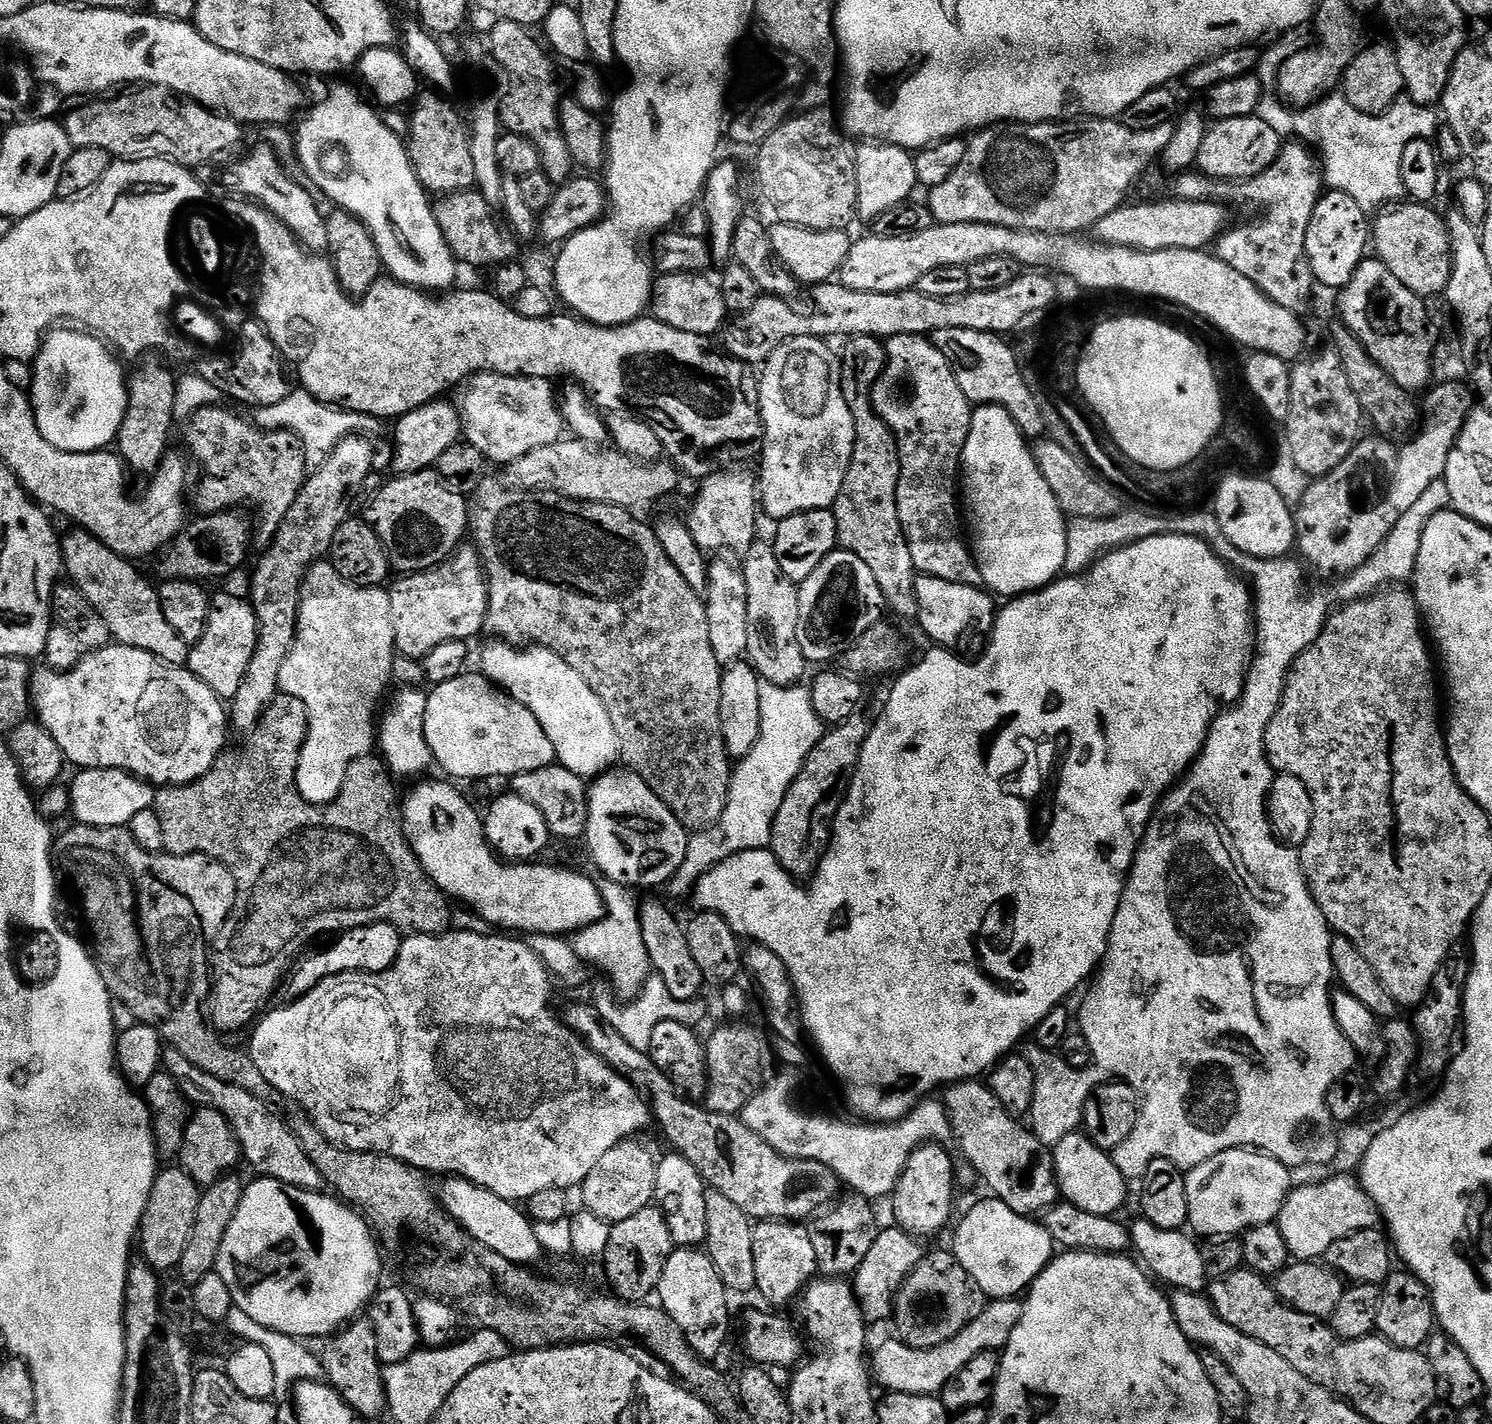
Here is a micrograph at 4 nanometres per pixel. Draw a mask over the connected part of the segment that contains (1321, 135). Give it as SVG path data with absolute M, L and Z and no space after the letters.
M1265 94L1258 102L1255 115L1281 138L1295 137L1297 141L1314 146L1322 165L1323 183L1331 191L1350 194L1365 210L1380 210L1405 199L1402 150L1415 140L1431 141L1436 132L1436 120L1438 124L1437 113L1431 107L1415 104L1407 98L1397 100L1379 116L1371 116L1350 106L1343 94L1329 94L1315 106L1303 110L1285 106L1279 95Z

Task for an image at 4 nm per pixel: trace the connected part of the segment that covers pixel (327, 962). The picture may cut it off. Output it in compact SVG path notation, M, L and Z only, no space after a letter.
M368 924L365 928L351 928L339 938L341 940L334 941L329 948L324 948L313 956L305 955L295 965L296 973L294 968L292 981L288 984L289 997L302 997L315 984L321 984L331 976L341 976L344 972L385 972L396 961L402 943L402 933L393 924Z

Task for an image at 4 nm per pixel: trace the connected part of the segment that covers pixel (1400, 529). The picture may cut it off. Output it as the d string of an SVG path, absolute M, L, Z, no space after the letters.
M1444 479L1433 482L1422 493L1422 498L1418 498L1418 502L1414 502L1414 506L1410 506L1410 511L1402 514L1398 526L1394 526L1394 530L1390 530L1390 538L1386 538L1386 542L1382 542L1382 546L1378 546L1376 553L1361 568L1343 577L1339 583L1341 585L1334 592L1335 598L1340 600L1338 602L1352 603L1372 596L1373 593L1385 589L1388 585L1402 584L1406 579L1409 581L1416 570L1418 546L1422 542L1422 530L1426 526L1426 522L1430 522L1430 518L1434 518L1434 514L1445 511L1449 505L1450 490Z

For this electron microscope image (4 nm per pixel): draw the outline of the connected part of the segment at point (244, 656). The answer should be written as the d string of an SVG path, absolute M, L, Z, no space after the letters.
M220 592L208 602L206 630L198 642L188 650L187 671L210 686L214 694L221 700L231 701L238 694L238 686L242 686L242 678L250 666L250 658L254 658L254 650L258 642L260 623L251 603L232 592Z

